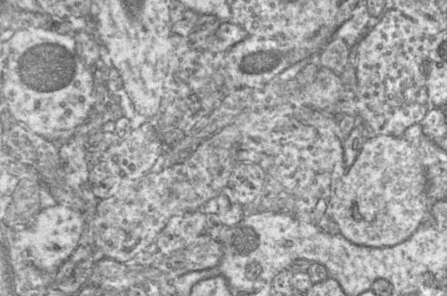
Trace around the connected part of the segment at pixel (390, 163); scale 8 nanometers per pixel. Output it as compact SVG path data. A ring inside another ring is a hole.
M373 135L365 143L354 163L345 169L332 204L332 218L340 233L350 242L366 247L389 247L407 240L429 213L426 172L416 148L402 136Z

